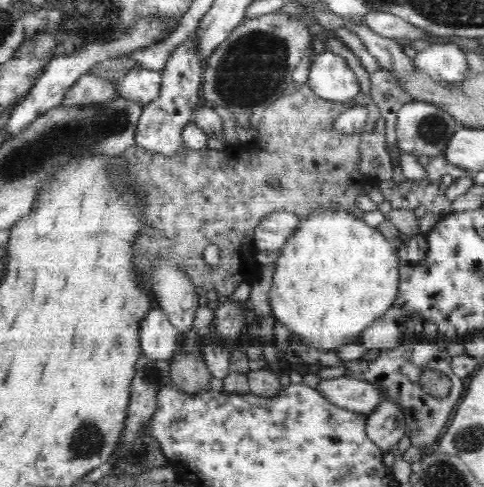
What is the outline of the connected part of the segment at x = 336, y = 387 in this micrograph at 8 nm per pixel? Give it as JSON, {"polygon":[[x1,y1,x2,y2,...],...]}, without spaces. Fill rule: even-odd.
{"polygon":[[347,375,322,380,316,389,329,403,366,416,384,400,384,393,371,382]]}

